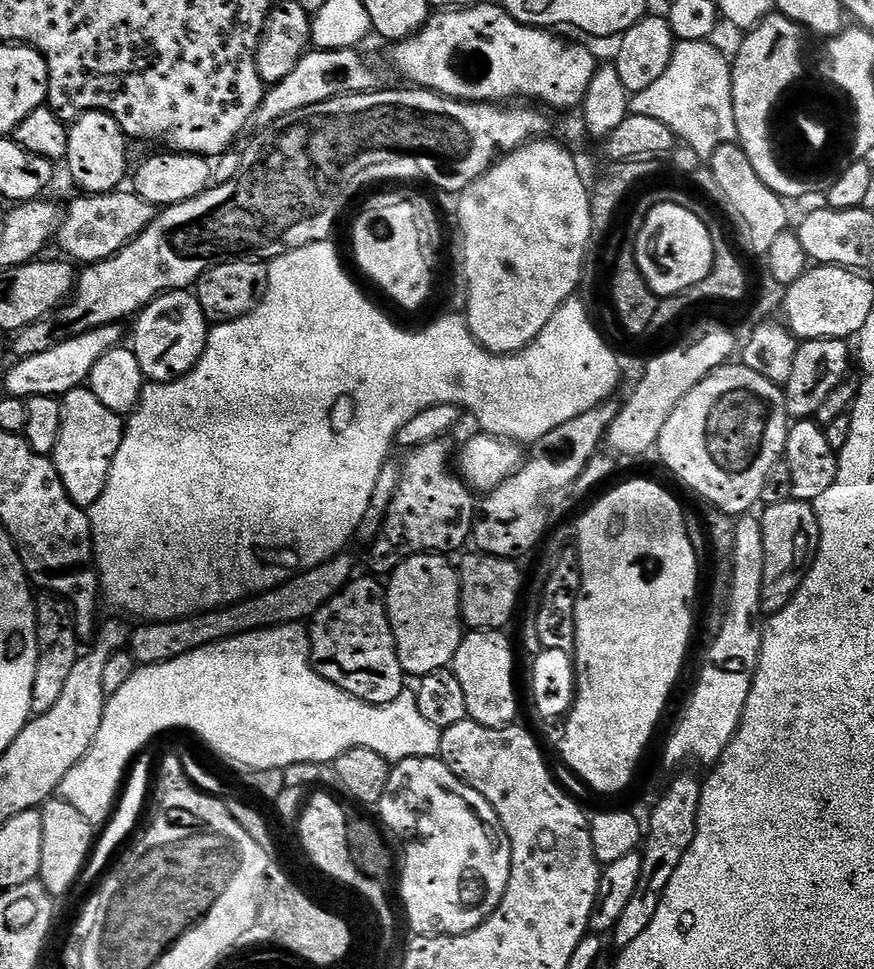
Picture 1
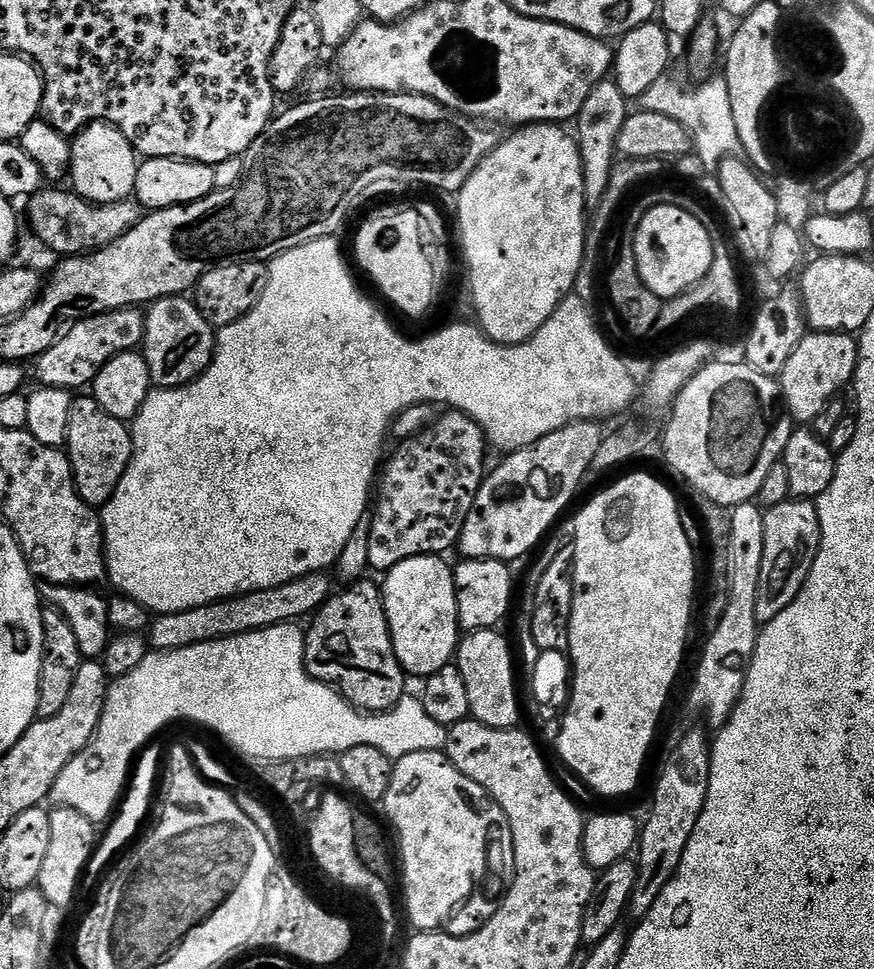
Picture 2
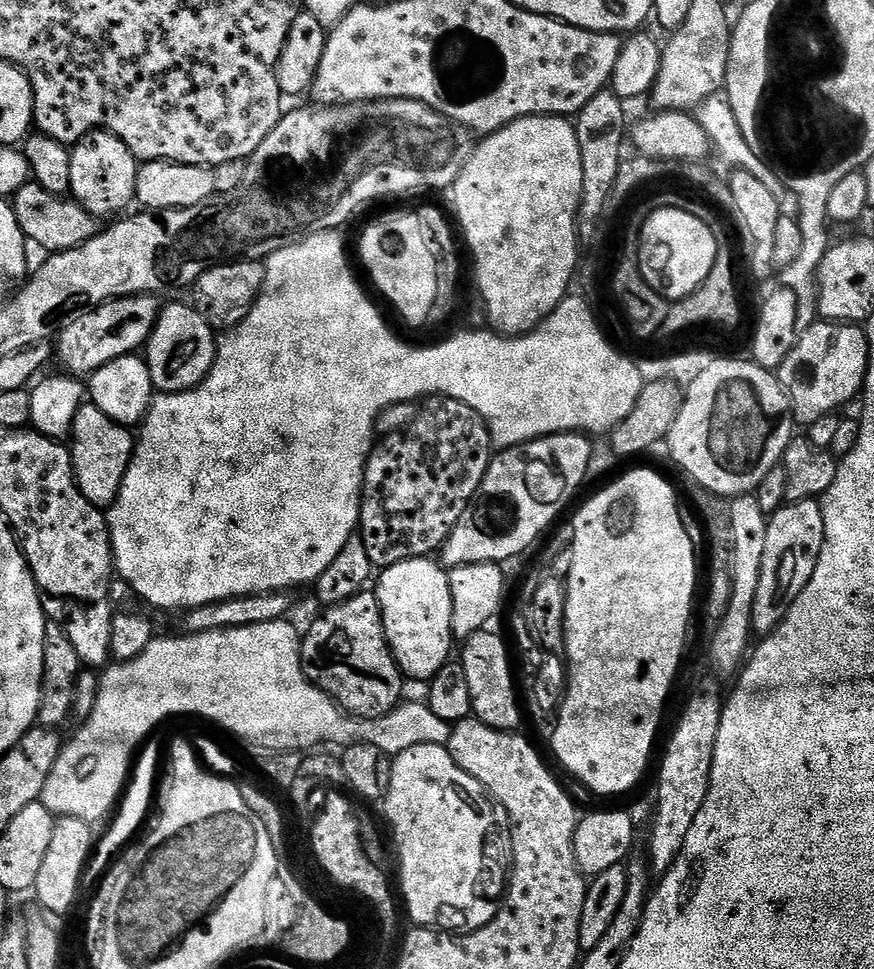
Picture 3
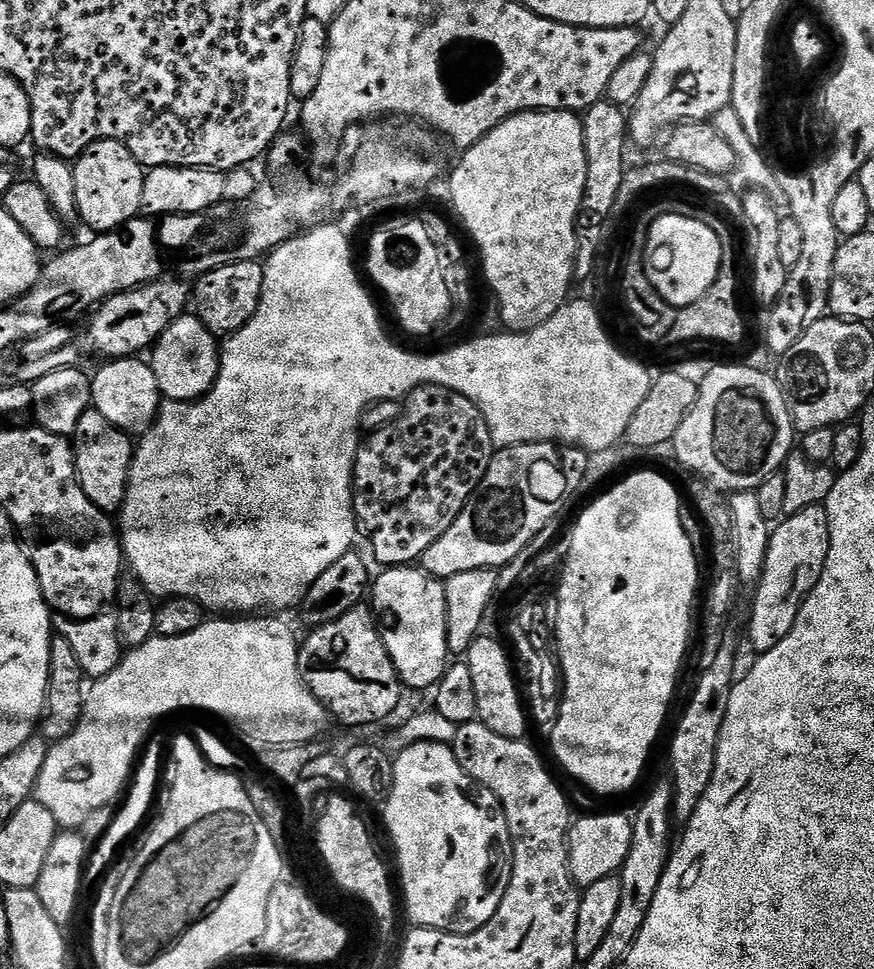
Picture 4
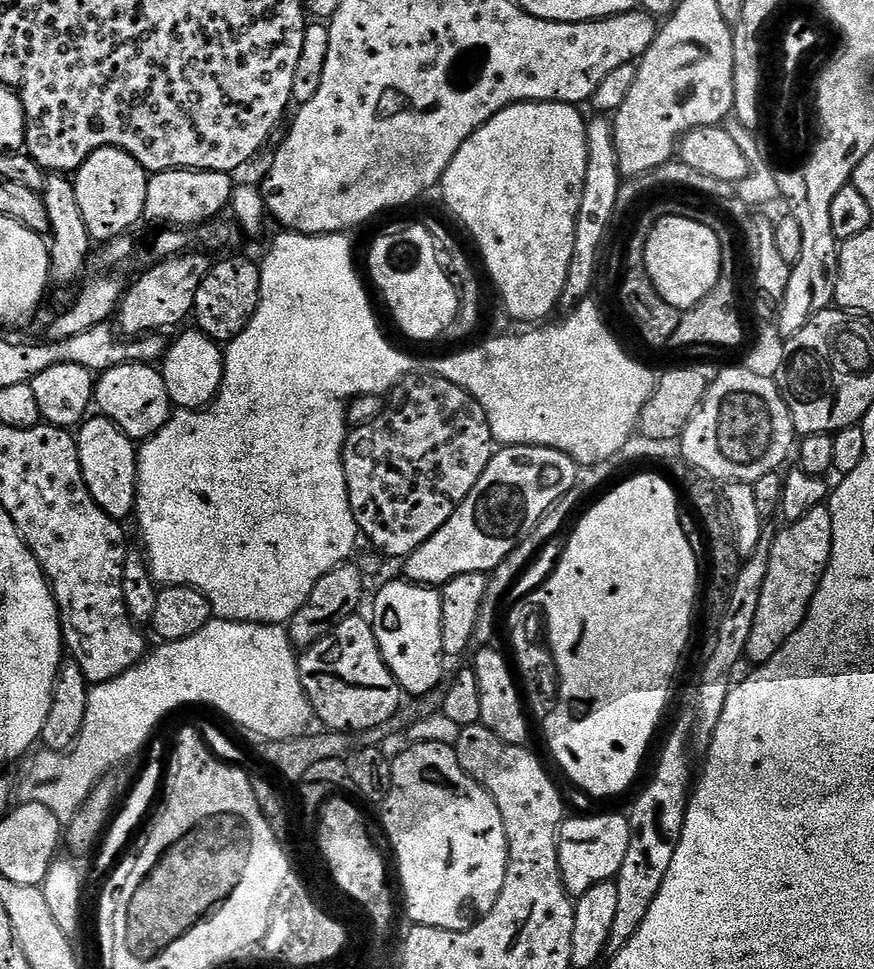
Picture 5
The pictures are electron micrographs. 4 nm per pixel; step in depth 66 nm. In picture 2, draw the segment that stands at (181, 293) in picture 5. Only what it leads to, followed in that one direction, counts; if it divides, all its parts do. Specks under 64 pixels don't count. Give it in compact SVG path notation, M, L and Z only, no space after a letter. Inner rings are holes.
M139 307L123 308L91 316L71 325L60 339L42 355L36 357L34 367L39 383L45 388L84 390L95 380L100 368L112 357L139 349L144 342L145 313Z

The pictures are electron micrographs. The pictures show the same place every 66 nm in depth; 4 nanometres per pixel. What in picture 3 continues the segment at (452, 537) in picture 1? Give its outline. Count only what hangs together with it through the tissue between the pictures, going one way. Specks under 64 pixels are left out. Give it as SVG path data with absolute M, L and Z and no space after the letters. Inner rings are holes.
M433 396L425 399L423 404L410 426L383 437L373 447L364 467L358 533L365 542L366 552L376 570L439 553L454 526L458 526L458 518L462 518L468 509L468 501L476 497L478 486L494 455L492 435L486 422L477 412L470 410L466 402L458 402L449 396Z

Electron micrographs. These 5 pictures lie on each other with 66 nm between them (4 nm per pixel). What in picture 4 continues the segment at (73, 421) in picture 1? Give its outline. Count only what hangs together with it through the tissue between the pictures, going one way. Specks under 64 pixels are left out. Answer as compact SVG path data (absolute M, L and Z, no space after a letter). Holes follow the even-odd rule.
M89 410L86 414L82 414L82 422L78 422L74 451L76 472L80 475L82 490L86 490L86 498L90 498L90 502L94 502L94 506L98 506L103 512L119 513L128 493L128 479L134 455L133 437L106 422L102 414Z

